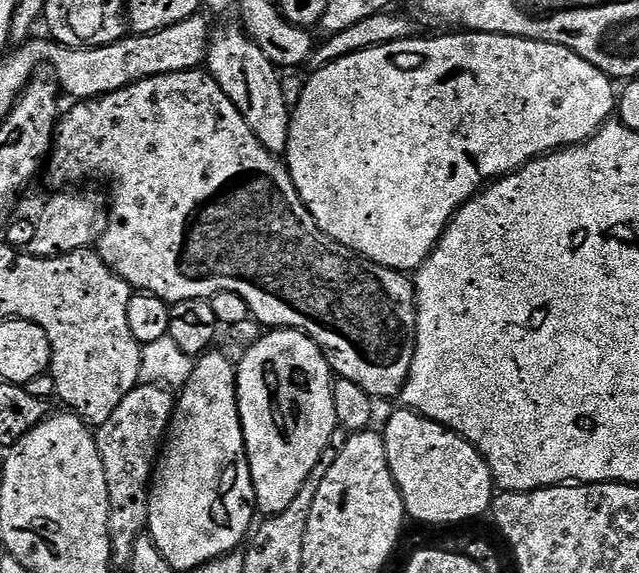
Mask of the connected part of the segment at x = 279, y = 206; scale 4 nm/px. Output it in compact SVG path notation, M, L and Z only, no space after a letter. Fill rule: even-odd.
M202 68L186 69L180 73L166 73L156 77L146 77L124 89L106 93L104 97L83 99L71 110L62 114L54 132L54 144L50 149L49 160L45 165L47 177L57 187L75 187L78 181L86 177L108 177L111 180L109 194L109 216L107 227L97 242L97 252L103 262L127 282L132 290L140 294L151 294L168 303L180 301L210 299L218 293L236 293L247 301L251 317L271 329L298 329L300 333L315 340L319 348L327 355L327 362L342 380L357 383L372 399L379 397L398 398L402 394L415 354L415 340L419 334L419 304L415 302L415 282L406 272L387 269L375 265L358 255L347 251L323 253L325 244L320 241L316 230L312 228L311 215L299 198L299 192L288 173L286 164L274 152L266 149L257 135L250 129L241 111L234 105L229 95L214 80L211 74Z

